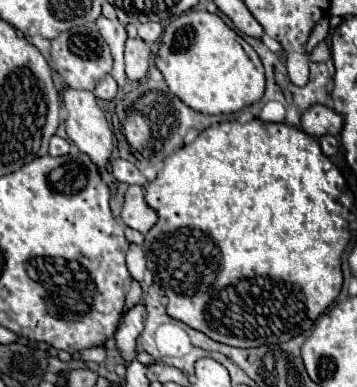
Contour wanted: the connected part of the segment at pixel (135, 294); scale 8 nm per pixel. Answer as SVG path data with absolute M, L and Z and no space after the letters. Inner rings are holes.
M133 279L131 281L131 289L129 289L129 293L127 293L127 301L125 301L125 309L129 309L129 307L133 307L133 303L137 301L141 301L141 295L143 295L143 291L141 291L141 285Z

